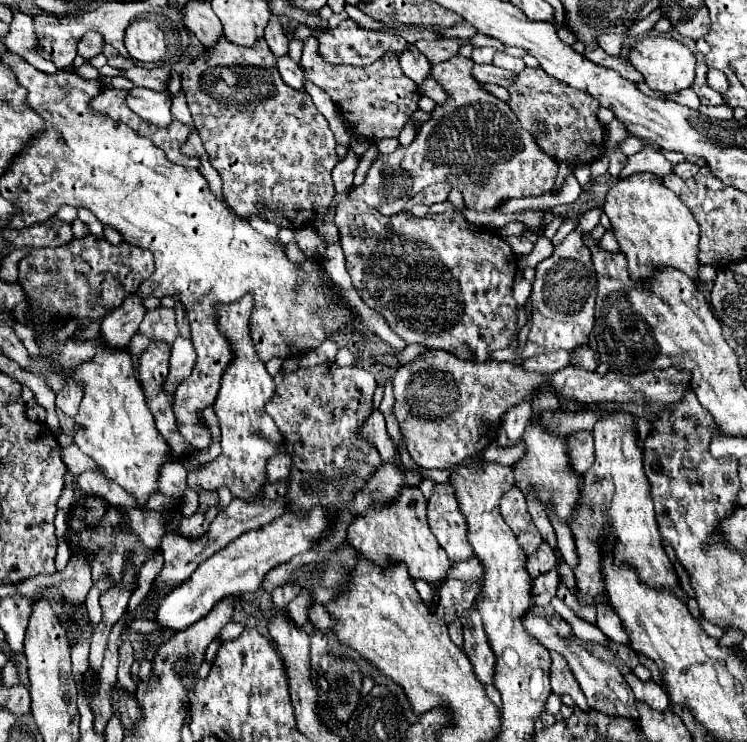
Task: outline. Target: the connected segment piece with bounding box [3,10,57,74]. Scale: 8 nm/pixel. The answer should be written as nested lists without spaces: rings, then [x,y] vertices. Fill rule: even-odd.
[[[13,10],[13,20],[9,24],[9,34],[3,38],[3,44],[23,56],[33,68],[39,68],[45,74],[55,74],[57,68],[53,62],[43,60],[41,56],[35,54],[35,28],[33,28],[33,20],[29,14],[23,14],[21,10]]]

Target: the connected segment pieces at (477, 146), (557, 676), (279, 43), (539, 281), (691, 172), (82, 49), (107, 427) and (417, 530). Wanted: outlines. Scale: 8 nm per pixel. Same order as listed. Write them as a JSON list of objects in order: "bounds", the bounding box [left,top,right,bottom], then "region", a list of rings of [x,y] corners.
[{"bounds":[349,56,557,216],"region":[[[453,56],[430,70],[431,76],[445,86],[449,100],[437,104],[433,118],[423,124],[409,148],[397,148],[393,154],[379,154],[359,188],[349,190],[351,200],[363,200],[385,216],[403,212],[409,198],[433,182],[449,182],[461,190],[465,206],[477,212],[493,212],[495,204],[509,198],[541,196],[555,186],[557,162],[551,160],[517,122],[511,108],[487,94],[473,78],[473,60]]]},{"bounds":[551,652,589,711],"region":[[[551,652],[551,658],[553,658],[553,666],[551,666],[551,688],[553,688],[553,692],[559,696],[569,694],[579,708],[584,711],[589,710],[586,697],[581,692],[567,660],[563,660],[563,656],[559,656],[557,652]]]},{"bounds":[265,14,289,58],"region":[[[271,14],[271,20],[269,20],[269,24],[267,24],[265,40],[267,40],[271,52],[273,52],[277,58],[283,56],[283,54],[287,54],[289,38],[287,38],[287,34],[285,34],[285,30],[283,30],[283,24],[281,24],[279,16],[275,16],[275,14]]]},{"bounds":[523,232,597,358],"region":[[[571,232],[549,258],[537,264],[535,272],[531,290],[533,328],[529,332],[523,358],[555,350],[575,350],[579,344],[587,344],[595,322],[597,278],[591,264],[591,254],[581,242],[581,232]]]},{"bounds":[675,162,699,178],"region":[[[681,162],[675,166],[675,174],[679,174],[681,178],[693,178],[697,172],[699,172],[699,166],[691,162]]]},{"bounds":[77,32,105,62],"region":[[[89,32],[89,34],[85,34],[81,38],[81,42],[77,46],[77,54],[83,56],[89,62],[93,56],[97,56],[103,50],[103,44],[105,42],[103,42],[103,38],[97,32]]]},{"bounds":[71,344,169,508],"region":[[[99,344],[95,360],[79,364],[79,368],[71,372],[71,380],[83,384],[83,404],[79,406],[73,426],[75,444],[101,466],[107,478],[133,494],[139,508],[143,508],[149,494],[157,490],[157,474],[167,460],[169,446],[155,428],[143,390],[135,378],[129,350],[103,348],[103,344]]]},{"bounds":[347,488,451,584],"region":[[[403,488],[395,504],[387,504],[387,508],[375,508],[375,512],[367,512],[367,516],[353,520],[347,530],[347,542],[375,564],[385,564],[387,558],[403,562],[415,580],[423,578],[429,584],[447,580],[451,562],[443,548],[439,548],[439,542],[427,524],[427,500],[419,488]]]}]

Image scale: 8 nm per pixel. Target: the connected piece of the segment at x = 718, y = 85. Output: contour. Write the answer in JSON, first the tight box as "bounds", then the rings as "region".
{"bounds":[707,70,727,94],"region":[[[709,70],[709,72],[707,72],[707,84],[709,84],[713,90],[717,90],[719,94],[725,94],[725,92],[727,92],[727,78],[725,78],[725,74],[719,72],[719,70]]]}

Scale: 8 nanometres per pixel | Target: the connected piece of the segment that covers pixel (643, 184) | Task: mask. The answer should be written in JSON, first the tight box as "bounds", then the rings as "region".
{"bounds":[603,172,699,280],"region":[[[637,172],[629,178],[615,180],[609,188],[603,212],[609,216],[621,252],[627,256],[629,274],[633,280],[645,280],[659,266],[679,268],[697,278],[697,244],[699,224],[683,200],[671,192],[653,172]]]}

